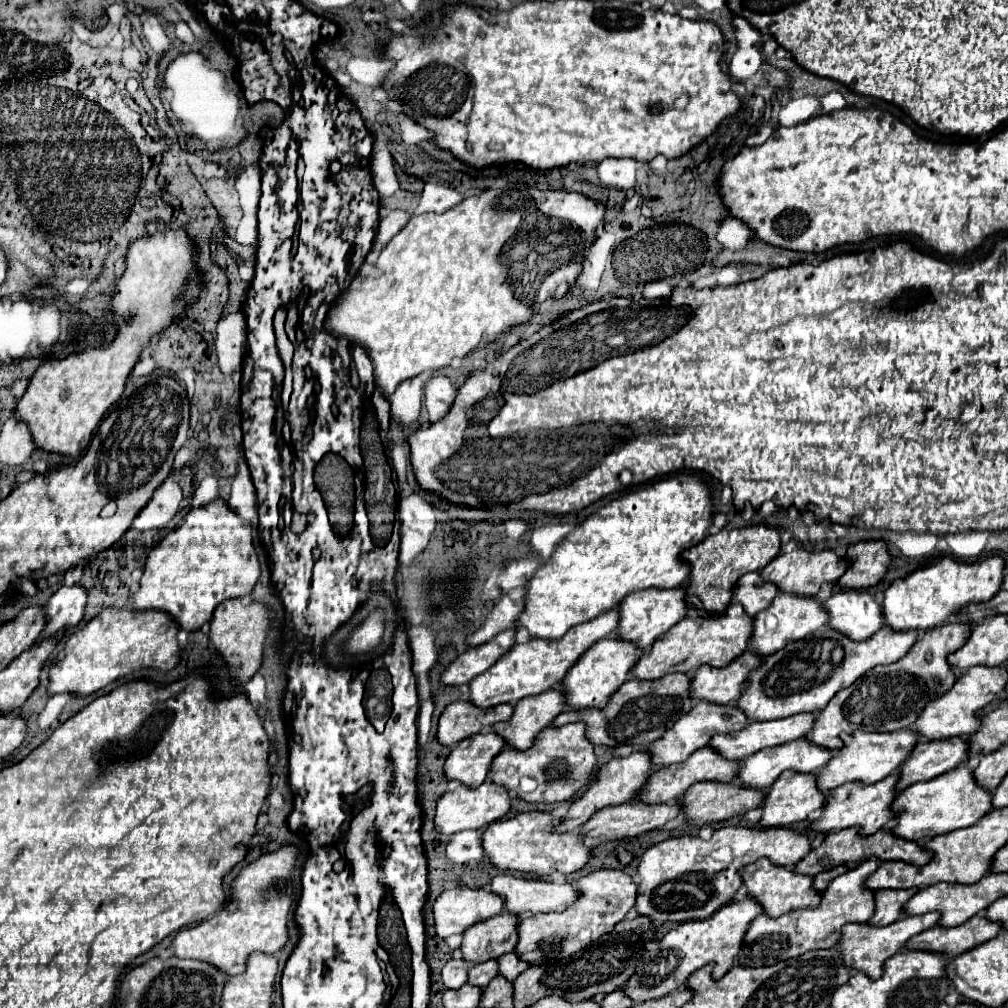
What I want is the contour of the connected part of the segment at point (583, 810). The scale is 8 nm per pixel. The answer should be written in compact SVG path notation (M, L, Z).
M632 752L628 758L616 758L610 760L608 764L600 766L594 774L594 780L586 786L586 790L582 792L580 798L570 802L570 810L568 814L562 818L562 822L556 826L556 832L574 832L580 828L580 824L584 824L594 812L608 808L608 806L618 806L628 802L630 798L636 798L636 792L640 790L640 786L644 784L644 780L648 780L648 776L654 772L656 768L652 766L650 758L646 752Z

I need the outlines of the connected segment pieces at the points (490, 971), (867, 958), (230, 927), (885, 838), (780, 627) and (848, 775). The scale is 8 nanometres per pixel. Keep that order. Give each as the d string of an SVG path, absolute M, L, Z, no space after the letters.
M488 960L488 962L484 962L484 964L470 966L470 970L468 970L468 982L466 982L466 984L484 988L496 974L498 974L498 972L496 972L496 960Z
M928 912L928 914L920 914L920 916L908 916L908 918L904 916L904 918L900 918L900 920L892 922L892 924L888 924L888 926L884 926L884 928L868 928L868 924L846 924L846 926L840 930L838 950L840 950L842 960L844 960L844 964L846 964L848 968L860 970L860 972L864 972L870 980L876 980L876 978L880 976L882 966L884 966L884 962L886 962L888 958L892 958L898 950L902 950L904 944L906 944L912 936L916 936L916 934L920 934L920 932L924 932L924 930L936 926L936 922L938 922L938 914L936 914L936 912Z
M282 846L270 854L262 854L258 860L250 862L240 870L232 882L232 892L228 904L212 918L200 922L194 928L180 930L172 942L176 958L204 960L216 966L226 976L236 976L244 972L246 958L252 952L276 954L288 940L288 914L292 906L292 896L288 892L280 894L274 890L274 880L288 880L294 866L298 850L294 846Z
M846 828L846 830L838 830L832 834L826 834L824 842L818 848L812 848L796 866L794 872L796 874L806 874L806 876L816 876L824 870L830 870L834 866L846 864L846 866L856 866L862 860L868 860L876 856L880 862L888 862L888 860L900 860L906 864L924 864L924 860L928 860L928 852L924 852L924 848L920 848L916 842L908 842L902 838L896 838L892 832L882 830L876 832L872 836L858 836L856 828Z
M778 594L772 604L758 612L754 616L752 622L752 634L748 640L748 646L758 654L758 656L770 656L774 652L778 652L780 648L784 648L790 642L802 640L808 634L816 632L820 626L826 624L828 616L824 616L824 610L820 608L820 600L818 598L802 598L802 596L788 596L788 594Z
M864 730L854 732L852 736L846 738L844 746L832 754L828 764L816 774L816 786L818 786L818 790L826 792L836 786L856 782L856 780L860 784L880 782L882 778L886 778L888 774L892 774L900 768L904 756L908 756L908 752L914 748L916 742L918 740L916 740L916 736L912 736L912 730L898 730L892 734L890 732L878 734L878 732L864 732Z

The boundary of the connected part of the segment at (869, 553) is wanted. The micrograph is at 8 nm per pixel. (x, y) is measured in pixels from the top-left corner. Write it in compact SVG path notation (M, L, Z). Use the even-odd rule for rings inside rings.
M870 540L848 546L844 560L848 562L848 570L836 584L842 590L866 590L882 580L890 564L890 554L882 540Z

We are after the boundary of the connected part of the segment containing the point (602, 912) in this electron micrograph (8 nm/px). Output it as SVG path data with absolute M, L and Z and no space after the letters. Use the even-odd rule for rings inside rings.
M596 870L574 882L578 900L564 912L548 912L544 916L530 916L518 922L516 956L530 966L540 966L550 960L564 960L584 946L592 944L604 934L610 934L616 922L622 922L626 912L634 906L636 882L622 870Z

